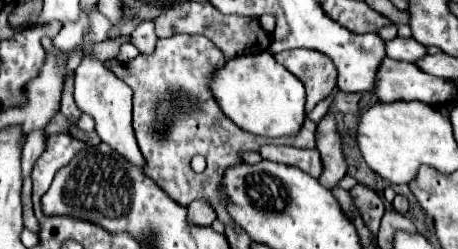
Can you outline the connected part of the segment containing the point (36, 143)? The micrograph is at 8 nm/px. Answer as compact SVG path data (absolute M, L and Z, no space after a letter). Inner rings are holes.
M35 130L27 136L25 144L23 144L23 156L21 156L21 166L23 166L23 178L31 176L33 164L35 160L43 154L45 150L45 138L43 138L43 130Z

